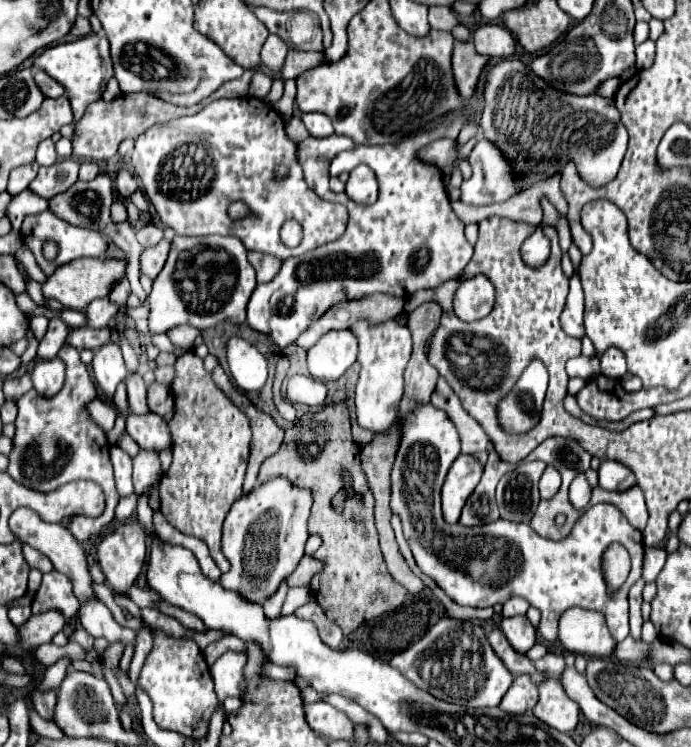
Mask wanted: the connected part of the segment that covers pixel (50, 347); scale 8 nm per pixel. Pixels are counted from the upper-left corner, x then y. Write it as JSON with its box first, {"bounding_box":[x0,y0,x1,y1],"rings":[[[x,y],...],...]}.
{"bounding_box":[37,319,69,359],"rings":[[[51,319],[47,333],[39,341],[37,357],[39,359],[53,359],[53,357],[57,357],[57,351],[65,343],[67,335],[69,335],[69,327],[63,321],[59,321],[59,319]]]}

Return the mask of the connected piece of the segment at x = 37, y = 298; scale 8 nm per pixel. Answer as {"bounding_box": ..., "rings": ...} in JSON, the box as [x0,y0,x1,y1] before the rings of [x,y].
{"bounding_box":[13,256,48,307],"rings":[[[13,256],[13,257],[14,257],[14,260],[16,262],[16,265],[17,265],[17,268],[18,268],[19,272],[21,273],[21,275],[24,278],[26,284],[28,285],[27,286],[27,293],[29,294],[31,299],[33,299],[33,301],[39,306],[48,307],[47,301],[44,300],[44,297],[43,297],[43,294],[42,294],[41,284],[39,284],[36,281],[34,281],[33,279],[31,279],[27,275],[23,264],[18,259],[16,259],[15,256]]]}

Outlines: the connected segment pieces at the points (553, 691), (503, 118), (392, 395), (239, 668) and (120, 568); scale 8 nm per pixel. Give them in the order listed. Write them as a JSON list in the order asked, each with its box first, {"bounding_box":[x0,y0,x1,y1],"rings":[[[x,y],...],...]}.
[{"bounding_box":[533,653,579,731],"rings":[[[547,653],[545,659],[539,659],[533,665],[545,673],[545,679],[539,685],[539,703],[535,705],[533,715],[557,731],[573,731],[579,723],[579,705],[573,703],[561,687],[561,675],[565,669],[563,655]]]},{"bounding_box":[481,57,629,189],"rings":[[[509,57],[499,61],[497,65],[491,65],[485,75],[485,109],[481,117],[481,129],[483,135],[493,141],[495,145],[501,145],[505,153],[515,157],[517,169],[525,173],[521,181],[523,189],[527,189],[531,183],[541,181],[555,173],[559,167],[559,159],[573,159],[577,163],[579,175],[591,185],[601,187],[609,183],[611,177],[616,177],[628,146],[629,135],[624,125],[619,121],[619,113],[615,109],[615,103],[611,99],[603,99],[597,95],[571,95],[557,91],[549,83],[545,83],[539,75],[533,75],[531,67],[525,65],[517,57]]]},{"bounding_box":[349,319,413,433],"rings":[[[359,319],[349,331],[359,339],[357,361],[361,363],[361,373],[355,395],[357,423],[363,429],[383,433],[399,417],[399,401],[403,397],[403,371],[413,351],[413,337],[411,331],[395,319],[389,319],[381,325],[373,325],[367,319]]]},{"bounding_box":[211,651,247,711],"rings":[[[227,651],[211,667],[211,677],[213,677],[213,683],[215,683],[215,693],[217,693],[217,699],[219,699],[217,711],[221,711],[219,707],[223,705],[223,701],[227,697],[239,697],[239,699],[245,697],[245,691],[247,691],[245,663],[247,663],[245,655]]]},{"bounding_box":[97,519,147,595],"rings":[[[136,519],[116,522],[115,530],[107,534],[105,539],[99,543],[97,559],[99,559],[99,565],[105,573],[105,577],[107,577],[109,587],[119,595],[129,595],[129,589],[137,581],[137,577],[143,569],[143,563],[145,563],[145,555],[147,555],[145,531]]]}]

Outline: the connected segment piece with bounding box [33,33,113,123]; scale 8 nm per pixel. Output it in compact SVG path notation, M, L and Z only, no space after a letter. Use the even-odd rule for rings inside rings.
M95 33L81 37L77 41L71 41L71 43L59 43L59 45L47 47L39 57L35 57L33 67L49 73L49 77L53 77L57 83L61 83L65 87L65 93L71 101L71 109L75 115L75 123L77 123L77 119L81 119L81 115L85 113L89 103L101 99L107 79L113 77L109 43L105 37L99 37Z

